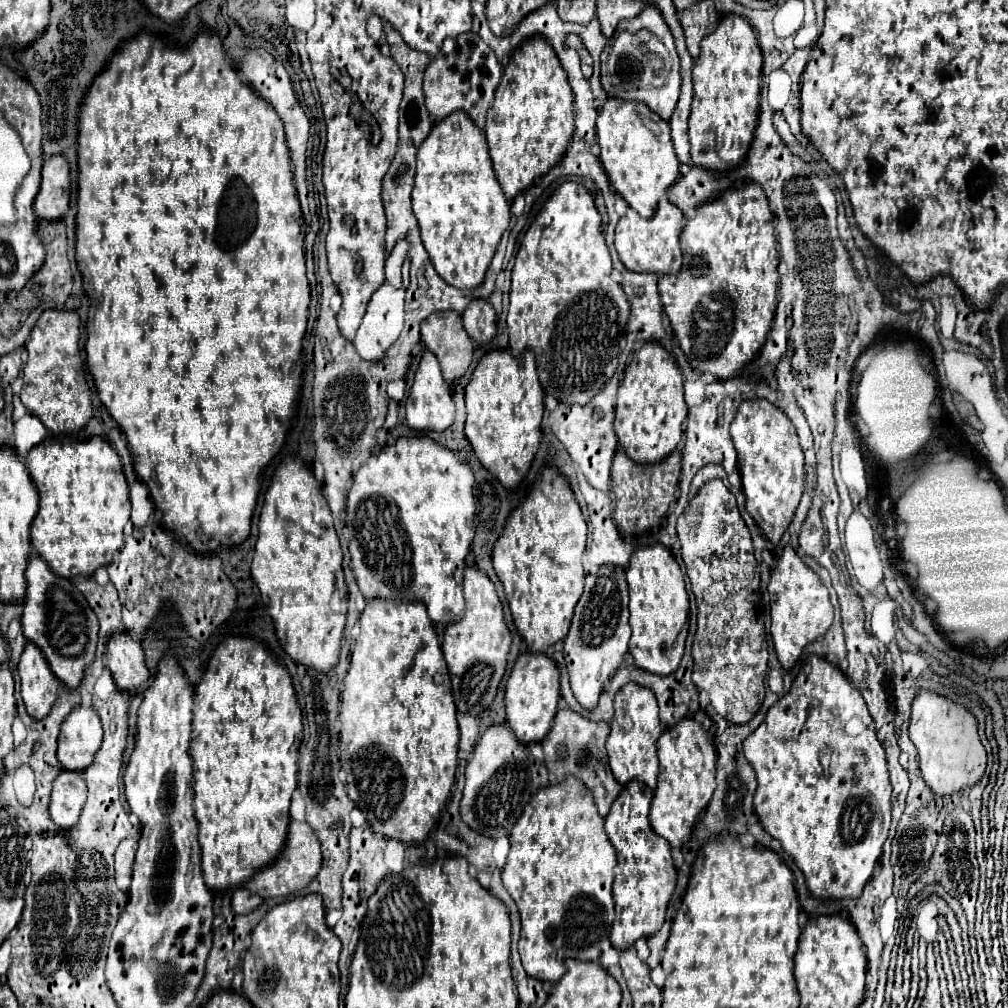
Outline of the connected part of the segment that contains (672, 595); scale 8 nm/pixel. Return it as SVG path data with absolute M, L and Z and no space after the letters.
M660 543L638 547L630 555L626 581L630 591L630 655L634 657L634 665L656 675L674 673L684 653L690 611L686 583L678 561L672 551Z

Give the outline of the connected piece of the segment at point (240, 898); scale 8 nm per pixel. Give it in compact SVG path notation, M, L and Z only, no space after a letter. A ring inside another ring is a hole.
M238 887L234 893L232 893L232 909L236 915L246 915L250 913L254 907L258 907L262 903L262 899L258 895L252 895L248 893L246 889Z

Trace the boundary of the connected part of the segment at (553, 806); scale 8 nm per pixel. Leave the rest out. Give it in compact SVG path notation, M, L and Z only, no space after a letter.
M572 775L564 777L556 785L540 787L512 827L510 853L502 869L502 883L516 901L522 917L522 937L518 951L530 977L556 983L564 971L562 959L574 957L582 961L596 961L600 957L602 941L610 937L608 933L614 921L614 865L616 851L604 833L604 819L598 815L590 789L586 789L586 785L582 785L582 781Z

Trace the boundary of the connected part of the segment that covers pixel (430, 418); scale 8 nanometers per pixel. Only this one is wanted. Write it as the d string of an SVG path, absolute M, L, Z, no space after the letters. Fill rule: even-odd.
M426 351L420 359L414 385L406 399L406 423L414 431L444 431L454 423L454 403L448 381L440 373L440 365L434 353Z

